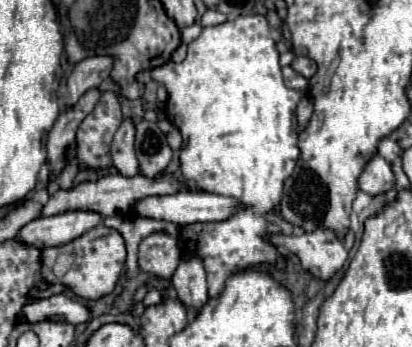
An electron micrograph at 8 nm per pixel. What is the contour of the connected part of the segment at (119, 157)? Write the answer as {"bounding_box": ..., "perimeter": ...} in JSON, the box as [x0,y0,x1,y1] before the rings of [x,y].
{"bounding_box":[110,120,138,176],"perimeter":[[[124,120],[120,128],[114,134],[112,146],[110,146],[112,162],[124,176],[136,176],[138,174],[138,160],[134,154],[134,124]]]}

